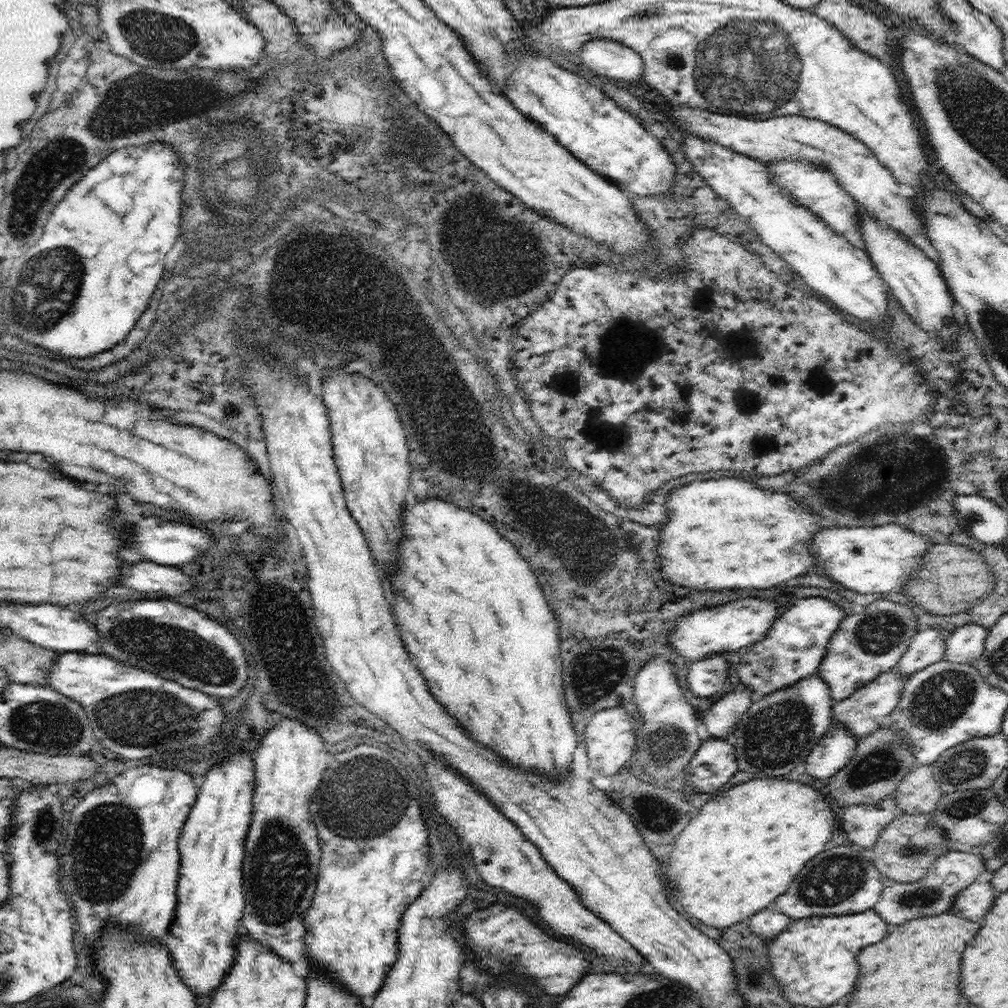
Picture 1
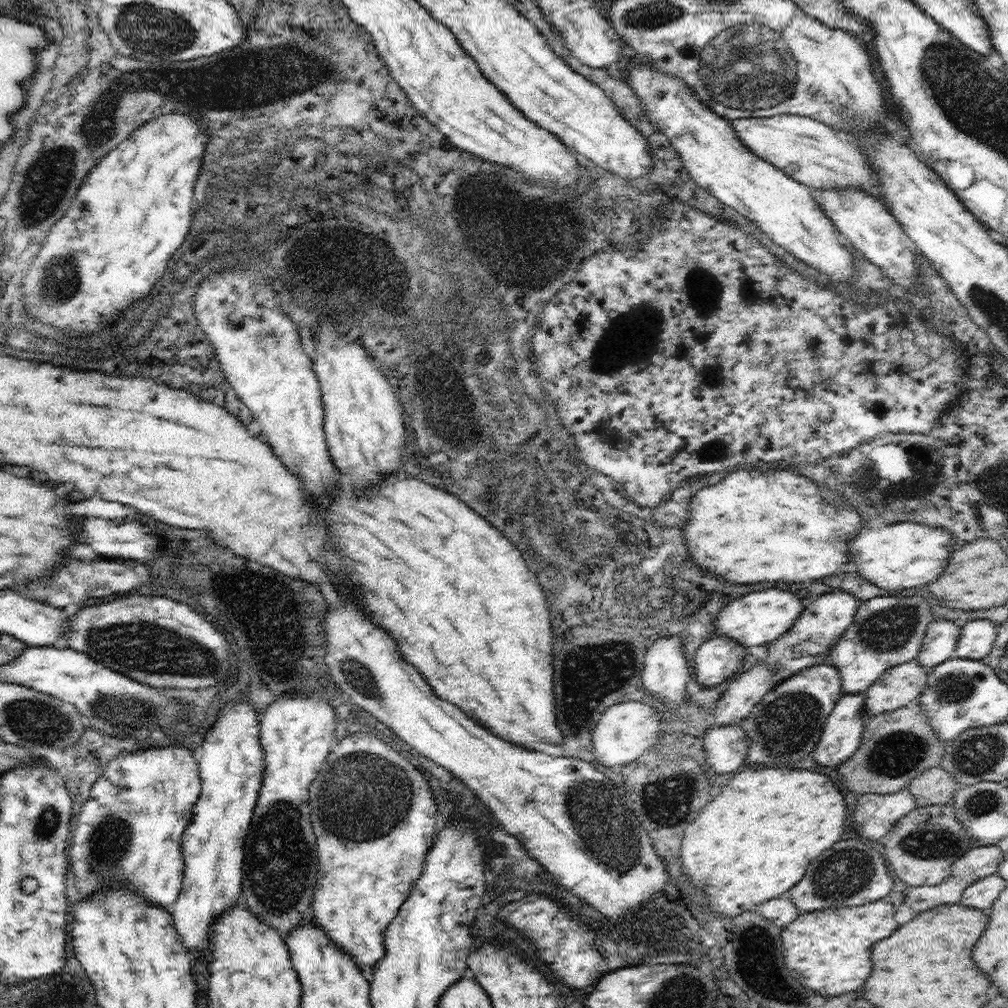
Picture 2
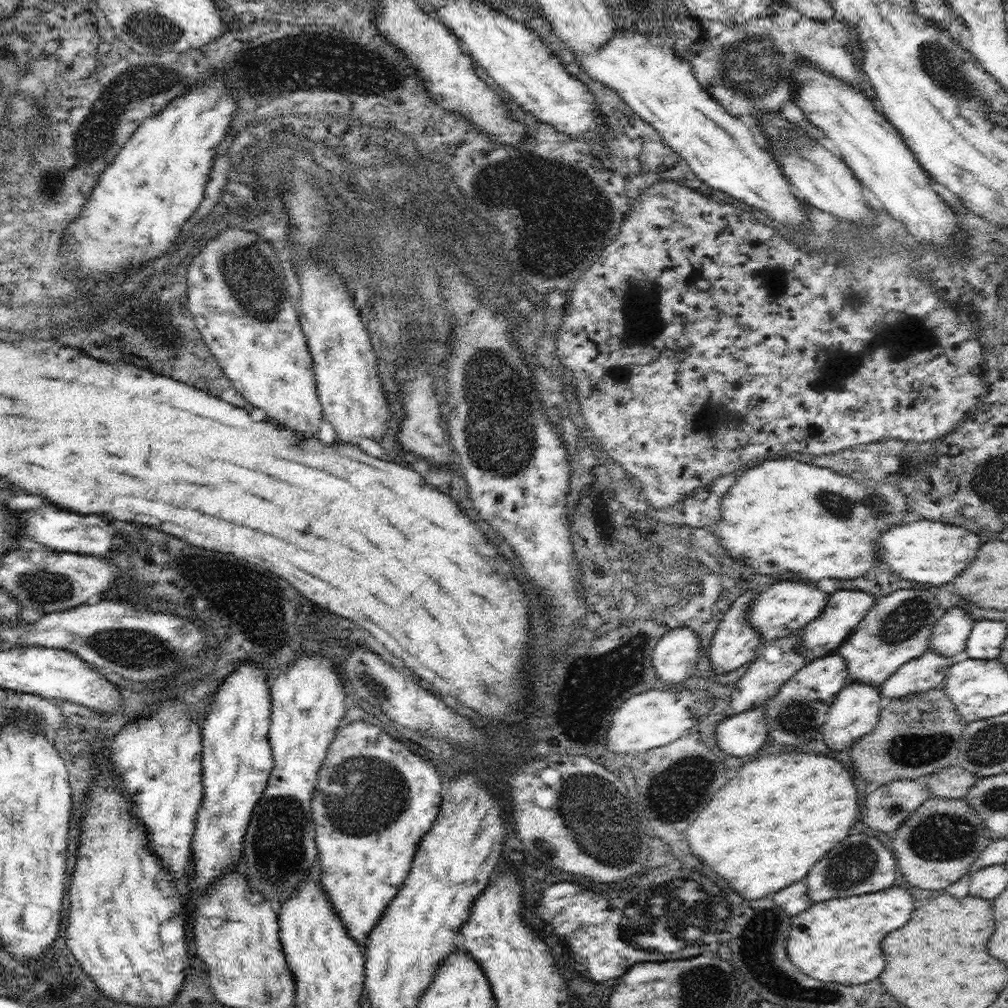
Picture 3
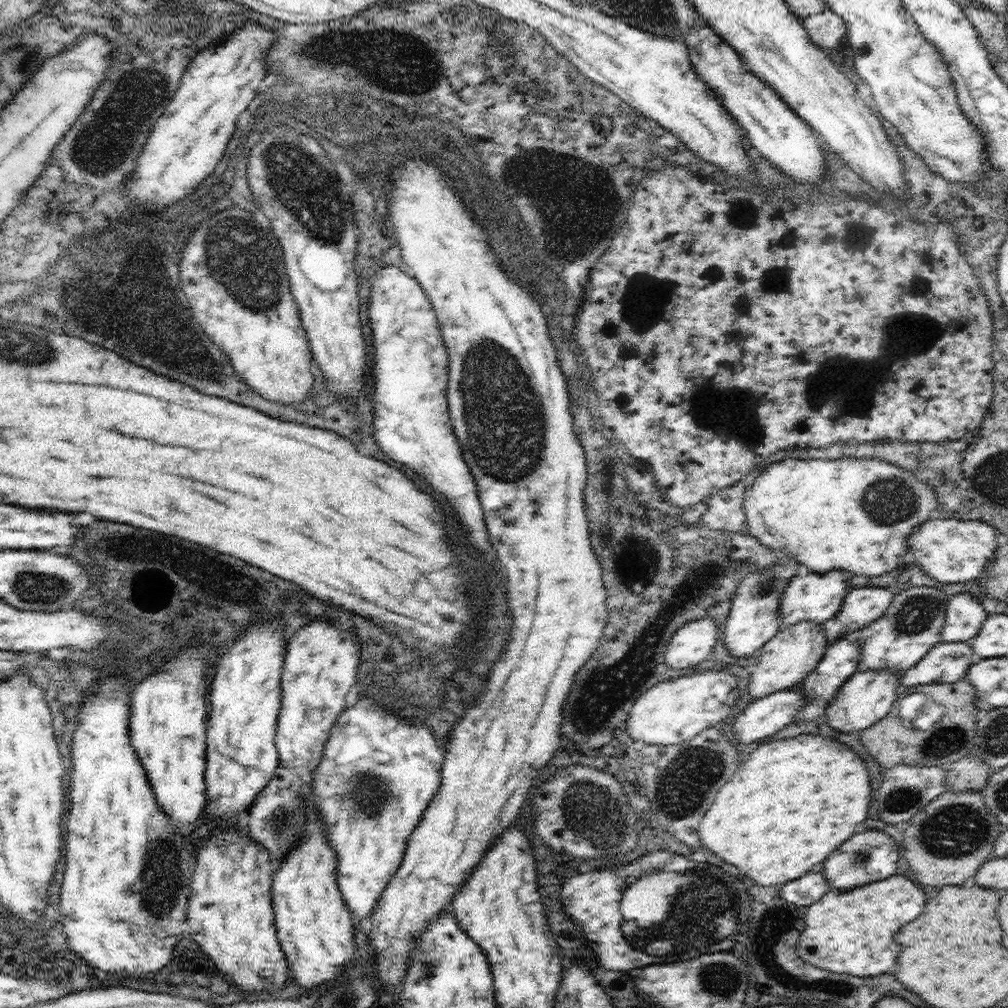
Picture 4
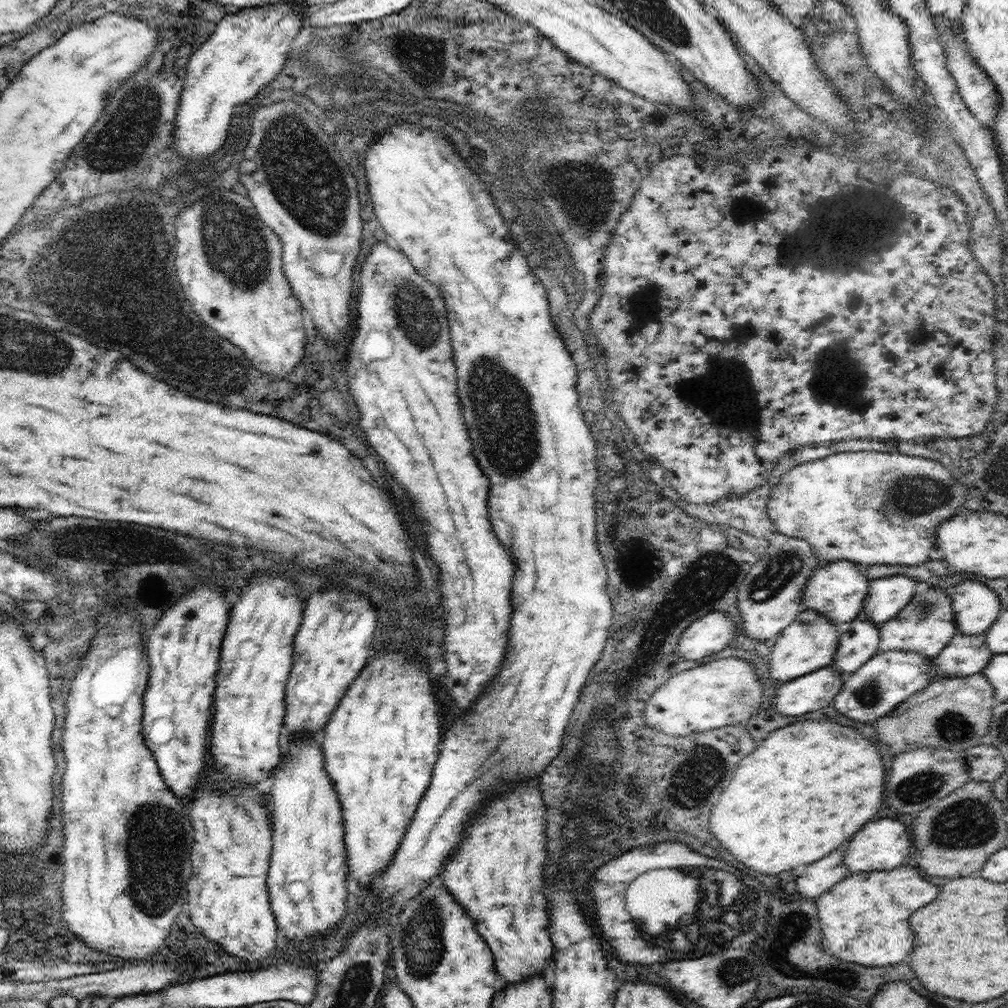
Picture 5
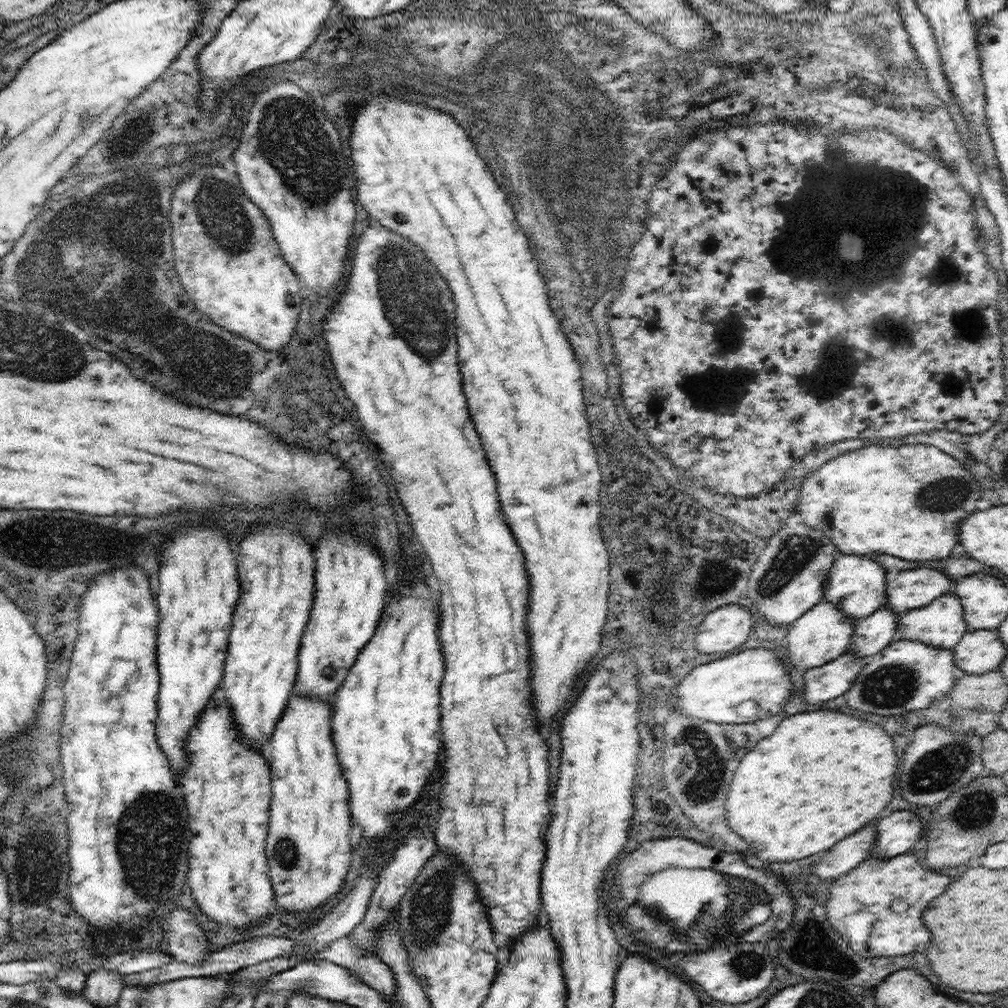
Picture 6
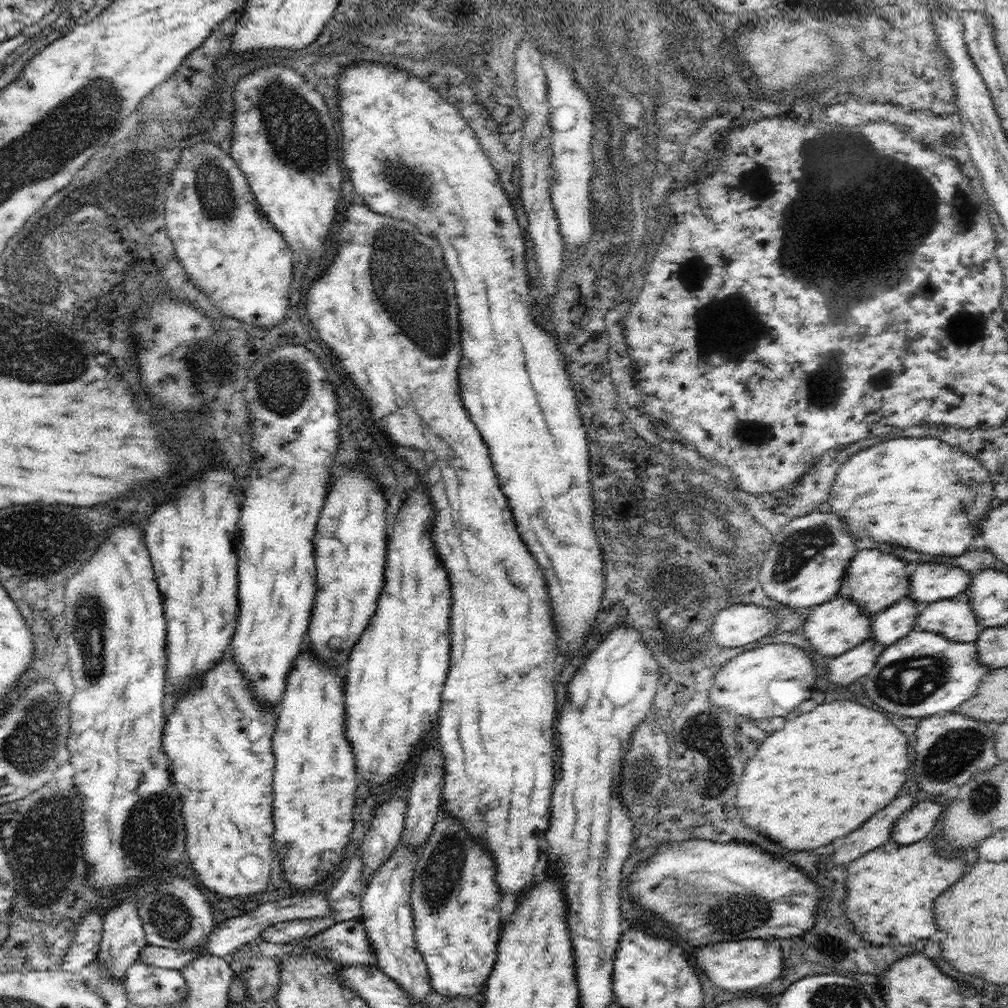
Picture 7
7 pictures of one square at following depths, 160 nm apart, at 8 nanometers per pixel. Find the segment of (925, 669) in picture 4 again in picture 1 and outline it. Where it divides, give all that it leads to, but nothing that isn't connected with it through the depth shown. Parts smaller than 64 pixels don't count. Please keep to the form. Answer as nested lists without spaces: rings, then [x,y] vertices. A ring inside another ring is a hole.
[[[896,665],[888,672],[883,672],[877,676],[872,682],[855,690],[848,698],[835,703],[834,708],[832,708],[832,718],[841,724],[846,724],[845,727],[855,738],[864,738],[880,729],[882,720],[894,711],[905,684],[906,681],[901,678],[900,670],[897,669]]]

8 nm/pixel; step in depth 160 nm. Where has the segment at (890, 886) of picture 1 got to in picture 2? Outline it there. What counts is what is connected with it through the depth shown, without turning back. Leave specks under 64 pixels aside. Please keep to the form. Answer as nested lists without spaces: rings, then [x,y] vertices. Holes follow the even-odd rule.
[[[997,845],[974,846],[964,856],[961,856],[955,863],[952,863],[950,876],[947,876],[937,885],[920,885],[919,887],[908,887],[904,893],[903,902],[912,907],[914,912],[926,912],[938,905],[957,904],[961,894],[977,880],[999,872],[1000,863],[1004,860],[1002,850]]]

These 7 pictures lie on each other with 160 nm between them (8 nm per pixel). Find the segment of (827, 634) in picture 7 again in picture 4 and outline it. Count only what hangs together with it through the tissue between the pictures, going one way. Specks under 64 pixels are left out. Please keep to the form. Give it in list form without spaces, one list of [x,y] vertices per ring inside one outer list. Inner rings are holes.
[[[804,620],[783,627],[756,653],[757,663],[750,672],[747,687],[749,693],[746,696],[750,696],[749,699],[755,701],[763,696],[794,687],[817,667],[827,646],[823,624]]]

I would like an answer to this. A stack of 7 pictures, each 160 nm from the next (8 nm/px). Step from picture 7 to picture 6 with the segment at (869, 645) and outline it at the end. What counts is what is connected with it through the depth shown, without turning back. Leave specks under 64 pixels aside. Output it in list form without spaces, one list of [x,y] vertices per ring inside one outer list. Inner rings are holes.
[[[846,652],[832,662],[808,669],[804,674],[803,700],[808,704],[822,704],[842,696],[865,664],[863,658]]]

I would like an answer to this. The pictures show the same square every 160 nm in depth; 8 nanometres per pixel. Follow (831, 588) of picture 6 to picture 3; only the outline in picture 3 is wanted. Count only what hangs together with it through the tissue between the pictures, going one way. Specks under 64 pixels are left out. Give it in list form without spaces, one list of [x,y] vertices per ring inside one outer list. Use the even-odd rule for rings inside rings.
[[[778,580],[752,601],[747,618],[753,629],[761,634],[762,643],[766,644],[768,640],[786,638],[802,630],[824,610],[829,596],[830,594],[818,589],[816,582]]]

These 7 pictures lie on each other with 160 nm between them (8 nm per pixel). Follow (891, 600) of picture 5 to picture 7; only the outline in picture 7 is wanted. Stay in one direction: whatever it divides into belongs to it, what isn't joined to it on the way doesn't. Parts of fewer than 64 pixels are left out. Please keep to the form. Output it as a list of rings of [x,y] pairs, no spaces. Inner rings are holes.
[[[922,564],[909,576],[912,600],[922,605],[942,599],[951,599],[965,592],[971,574],[950,564]]]

